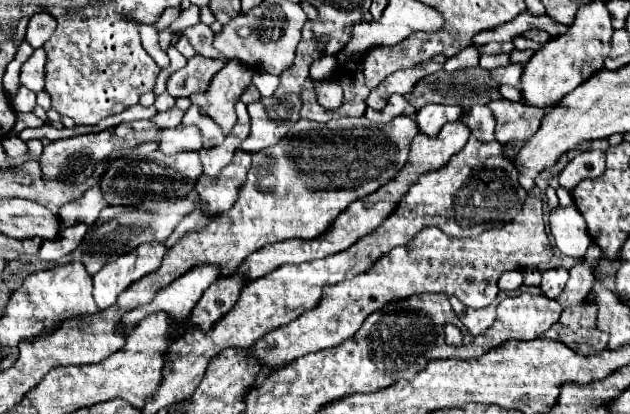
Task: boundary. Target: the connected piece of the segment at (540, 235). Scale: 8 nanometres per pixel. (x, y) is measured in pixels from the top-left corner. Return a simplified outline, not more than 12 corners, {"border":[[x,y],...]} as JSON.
{"border":[[540,199],[474,239],[426,227],[252,345],[278,367],[350,339],[386,303],[446,293],[472,309],[498,275],[542,267]]}

